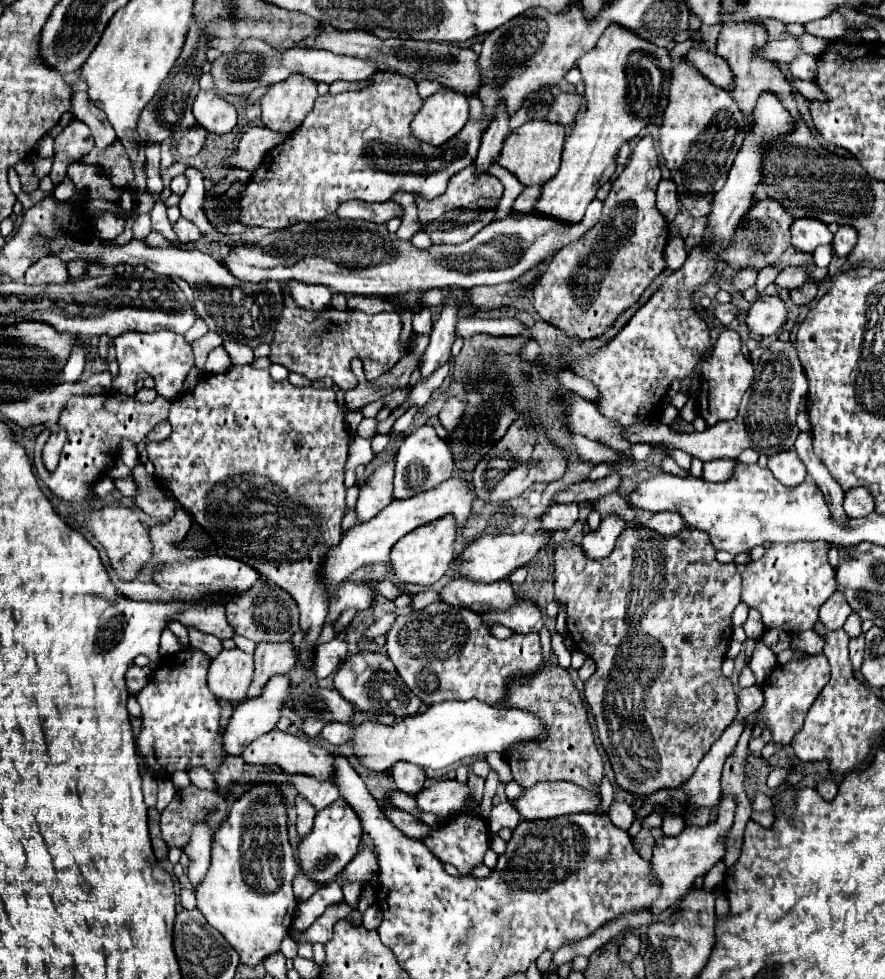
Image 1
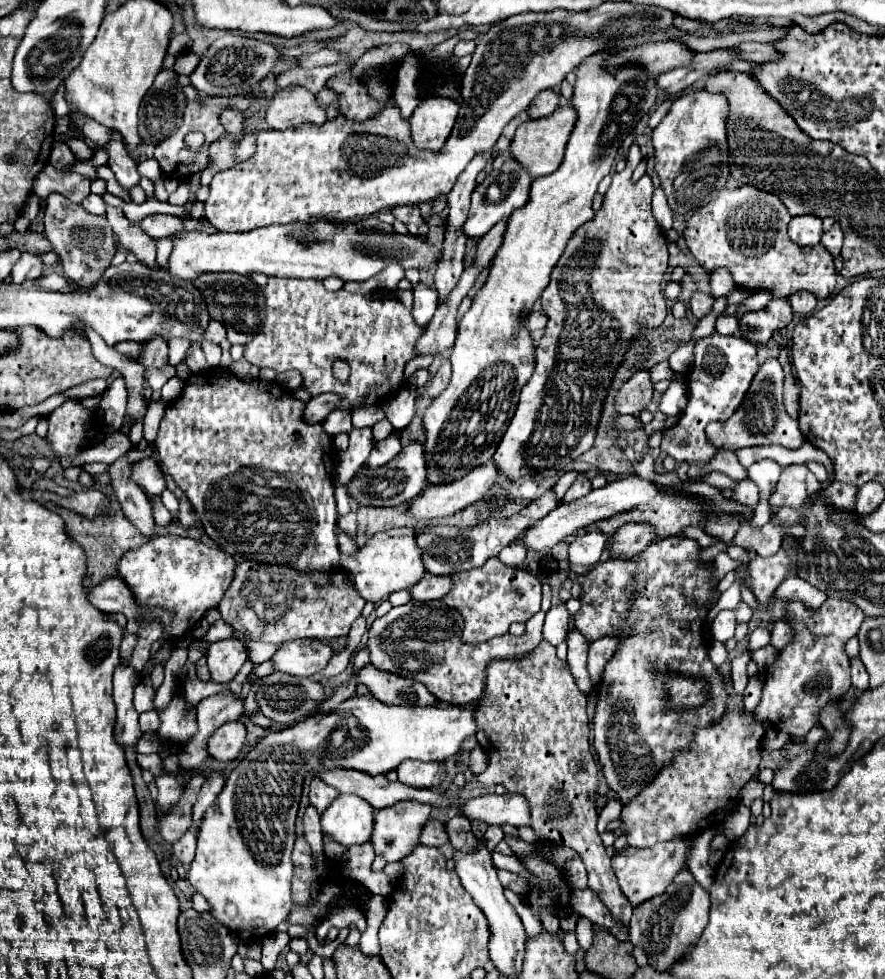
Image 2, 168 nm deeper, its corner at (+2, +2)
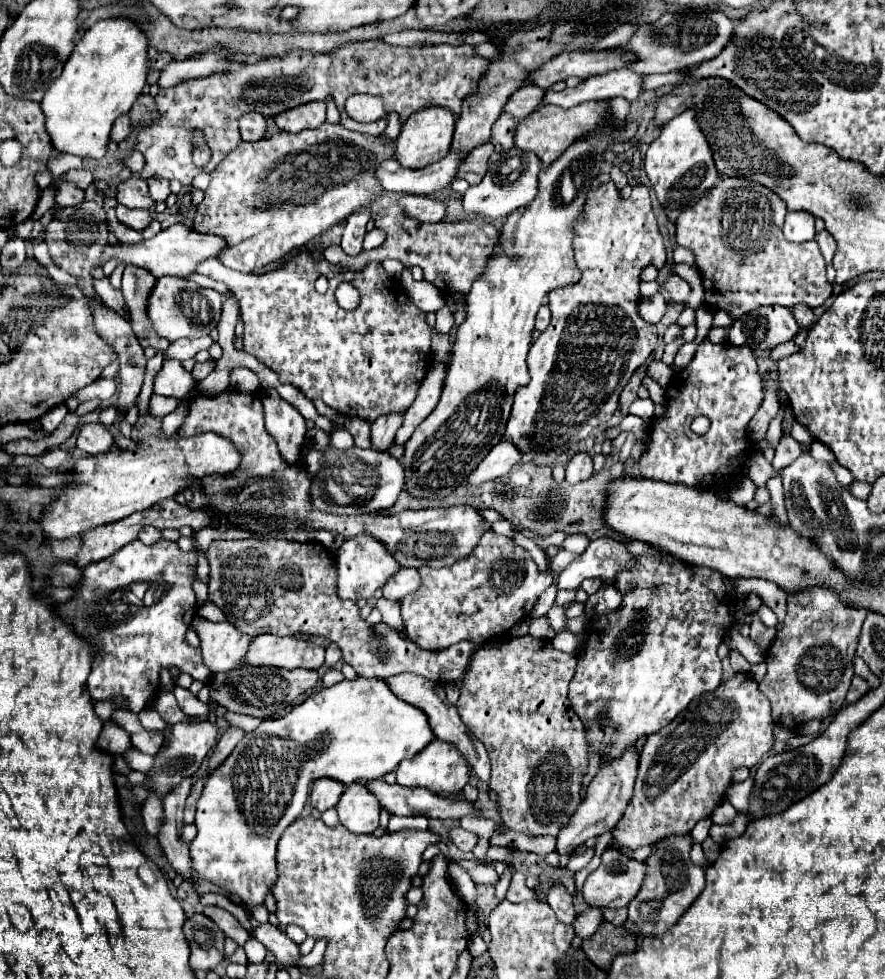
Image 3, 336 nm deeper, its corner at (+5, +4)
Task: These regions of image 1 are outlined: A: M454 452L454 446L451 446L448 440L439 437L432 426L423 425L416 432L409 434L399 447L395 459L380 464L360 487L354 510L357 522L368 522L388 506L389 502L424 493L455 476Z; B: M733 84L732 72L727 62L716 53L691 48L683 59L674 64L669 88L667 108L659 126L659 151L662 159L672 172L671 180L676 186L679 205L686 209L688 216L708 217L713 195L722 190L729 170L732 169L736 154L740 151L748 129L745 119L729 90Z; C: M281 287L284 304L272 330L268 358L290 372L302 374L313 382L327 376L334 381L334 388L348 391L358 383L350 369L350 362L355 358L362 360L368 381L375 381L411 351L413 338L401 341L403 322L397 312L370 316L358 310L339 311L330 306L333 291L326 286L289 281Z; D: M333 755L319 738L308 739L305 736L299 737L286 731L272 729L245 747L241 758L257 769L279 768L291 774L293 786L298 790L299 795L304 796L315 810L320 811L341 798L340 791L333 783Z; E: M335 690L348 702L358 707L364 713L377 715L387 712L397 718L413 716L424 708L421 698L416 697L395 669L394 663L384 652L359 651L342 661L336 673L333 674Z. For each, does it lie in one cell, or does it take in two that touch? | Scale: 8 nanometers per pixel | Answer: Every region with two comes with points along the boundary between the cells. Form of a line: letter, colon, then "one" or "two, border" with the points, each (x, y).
A: two, border (395, 459), (391, 489), (391, 498), (393, 500)
B: two, border (683, 58), (714, 85), (728, 91)
C: two, border (286, 284), (290, 287), (291, 297), (302, 307), (320, 310), (330, 306)
D: two, border (291, 775), (301, 773), (332, 782)
E: one

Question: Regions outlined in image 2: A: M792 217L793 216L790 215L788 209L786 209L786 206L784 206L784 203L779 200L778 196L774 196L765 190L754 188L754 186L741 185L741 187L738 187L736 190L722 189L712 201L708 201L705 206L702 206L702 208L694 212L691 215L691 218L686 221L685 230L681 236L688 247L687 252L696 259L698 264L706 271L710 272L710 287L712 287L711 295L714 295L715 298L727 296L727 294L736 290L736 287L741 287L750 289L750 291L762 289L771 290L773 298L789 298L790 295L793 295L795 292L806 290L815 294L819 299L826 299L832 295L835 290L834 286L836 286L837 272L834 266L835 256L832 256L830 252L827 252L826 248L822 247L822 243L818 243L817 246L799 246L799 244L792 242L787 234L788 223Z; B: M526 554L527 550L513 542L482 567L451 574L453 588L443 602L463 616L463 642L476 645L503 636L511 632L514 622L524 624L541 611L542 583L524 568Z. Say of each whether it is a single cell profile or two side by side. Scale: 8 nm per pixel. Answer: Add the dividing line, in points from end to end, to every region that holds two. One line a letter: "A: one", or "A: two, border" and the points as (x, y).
A: two, border (710, 272), (718, 267), (723, 267), (732, 276), (737, 286)
B: two, border (497, 556), (503, 564), (510, 567), (523, 568)

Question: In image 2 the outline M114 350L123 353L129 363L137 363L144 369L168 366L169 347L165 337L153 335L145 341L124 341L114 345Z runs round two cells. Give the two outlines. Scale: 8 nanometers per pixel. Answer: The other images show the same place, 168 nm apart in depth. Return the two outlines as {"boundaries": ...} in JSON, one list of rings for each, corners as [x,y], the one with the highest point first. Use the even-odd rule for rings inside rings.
{"boundaries":[[[[153,335],[142,344],[142,352],[137,358],[126,356],[129,363],[137,363],[144,369],[148,368],[164,368],[168,366],[168,342],[165,337]]],[[[124,341],[118,342],[118,344],[114,345],[114,350],[117,352],[123,353],[125,356],[132,356],[132,358],[137,358],[140,356],[140,352],[142,352],[142,344],[144,341]]]]}

